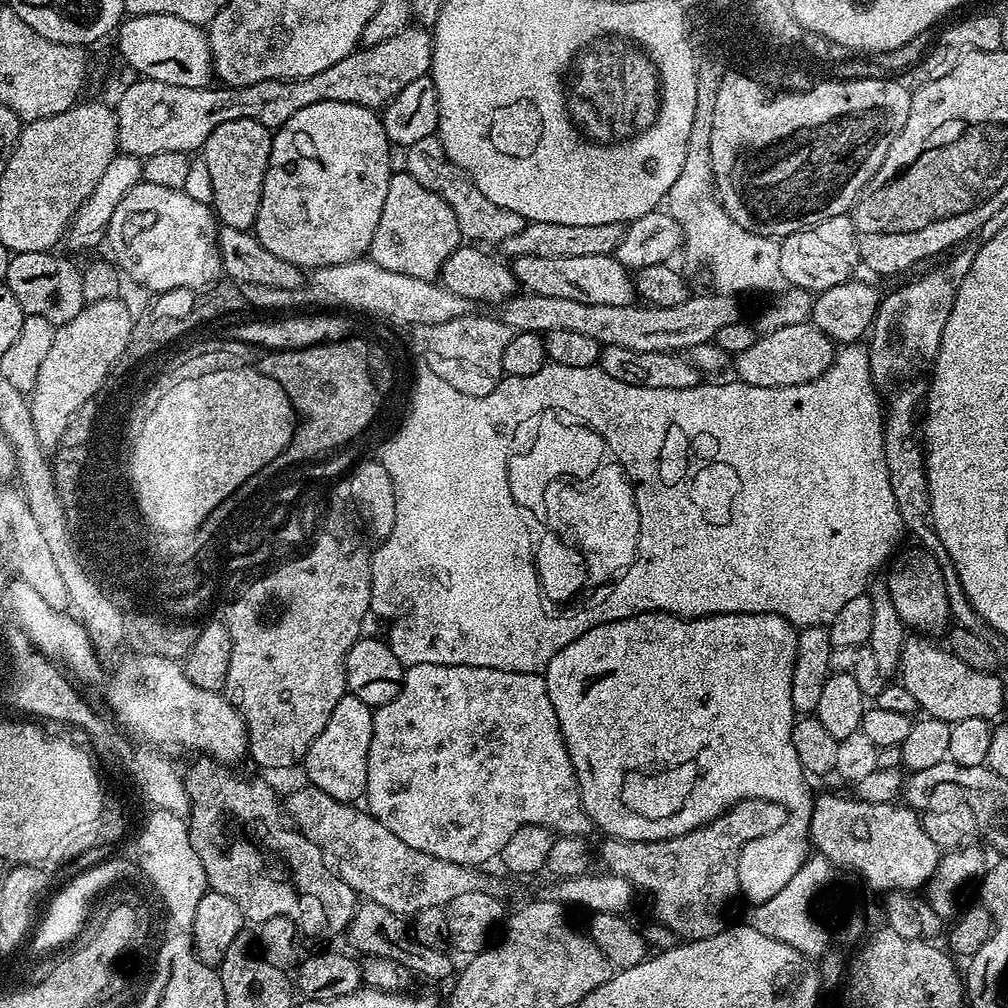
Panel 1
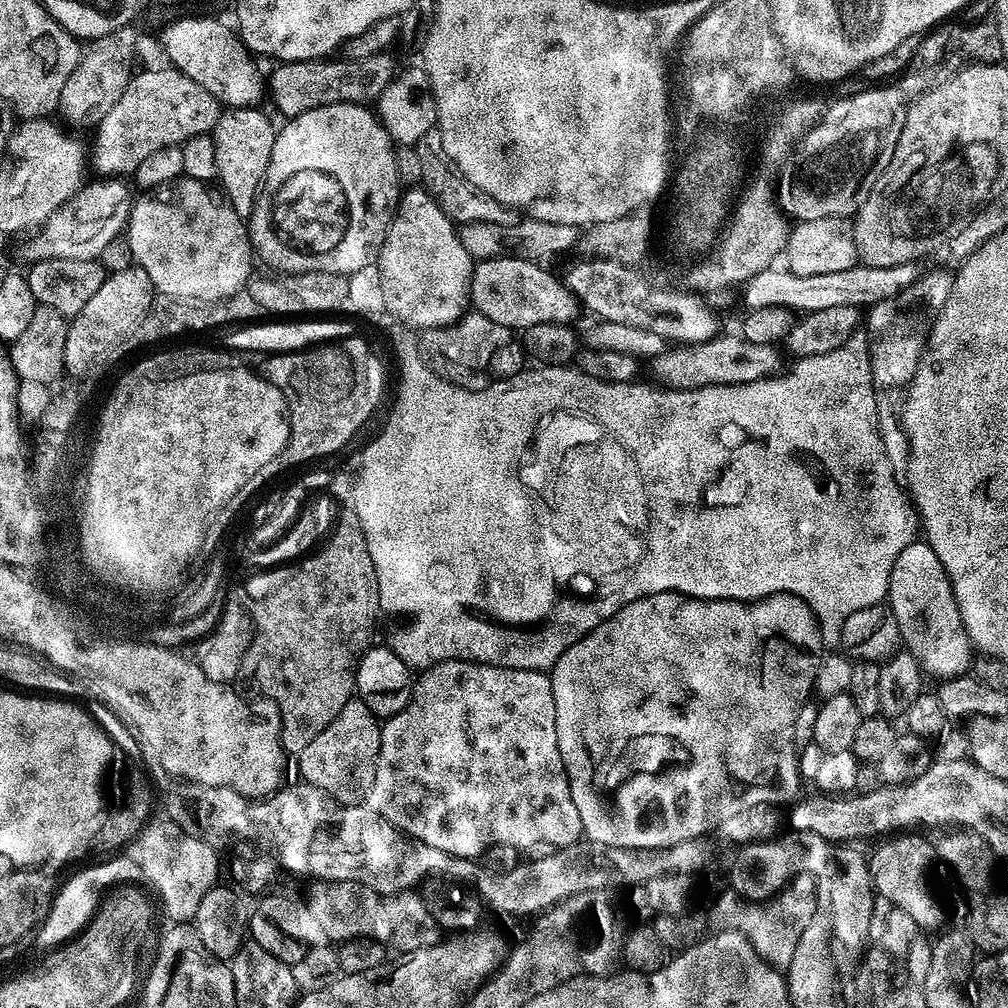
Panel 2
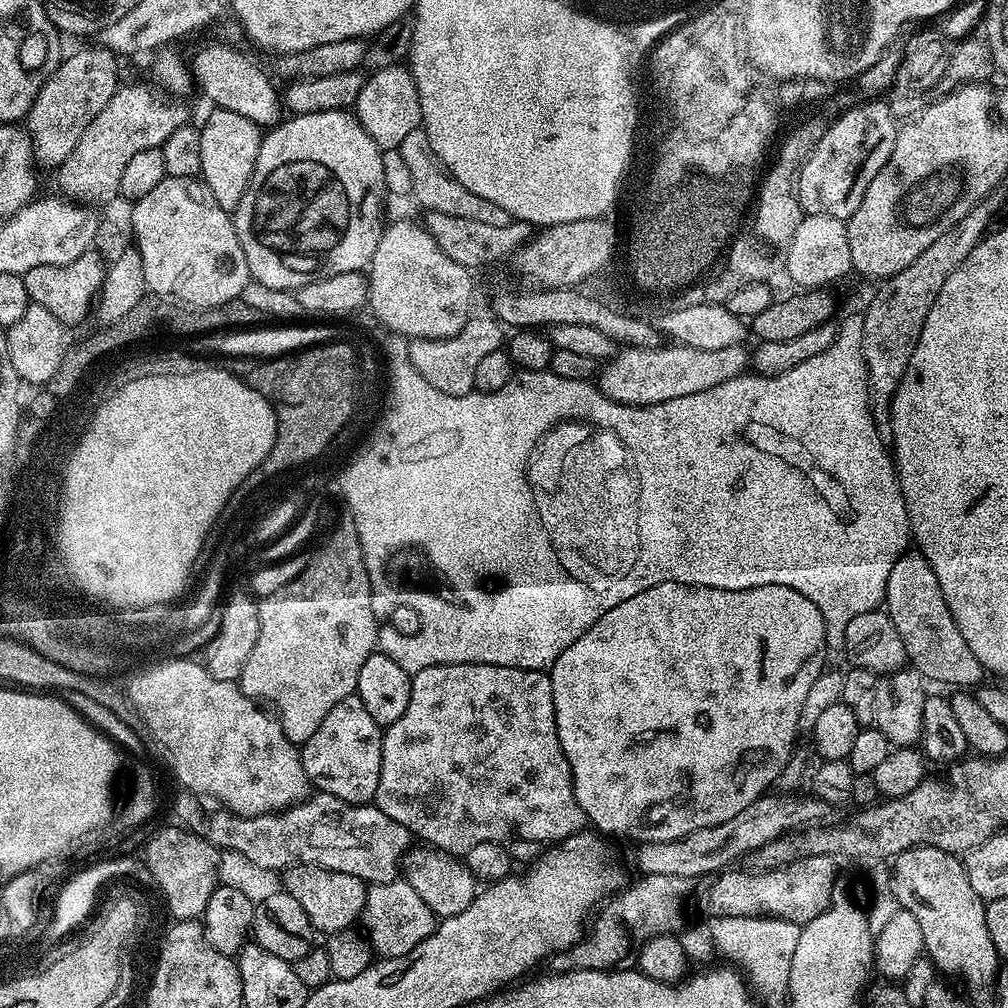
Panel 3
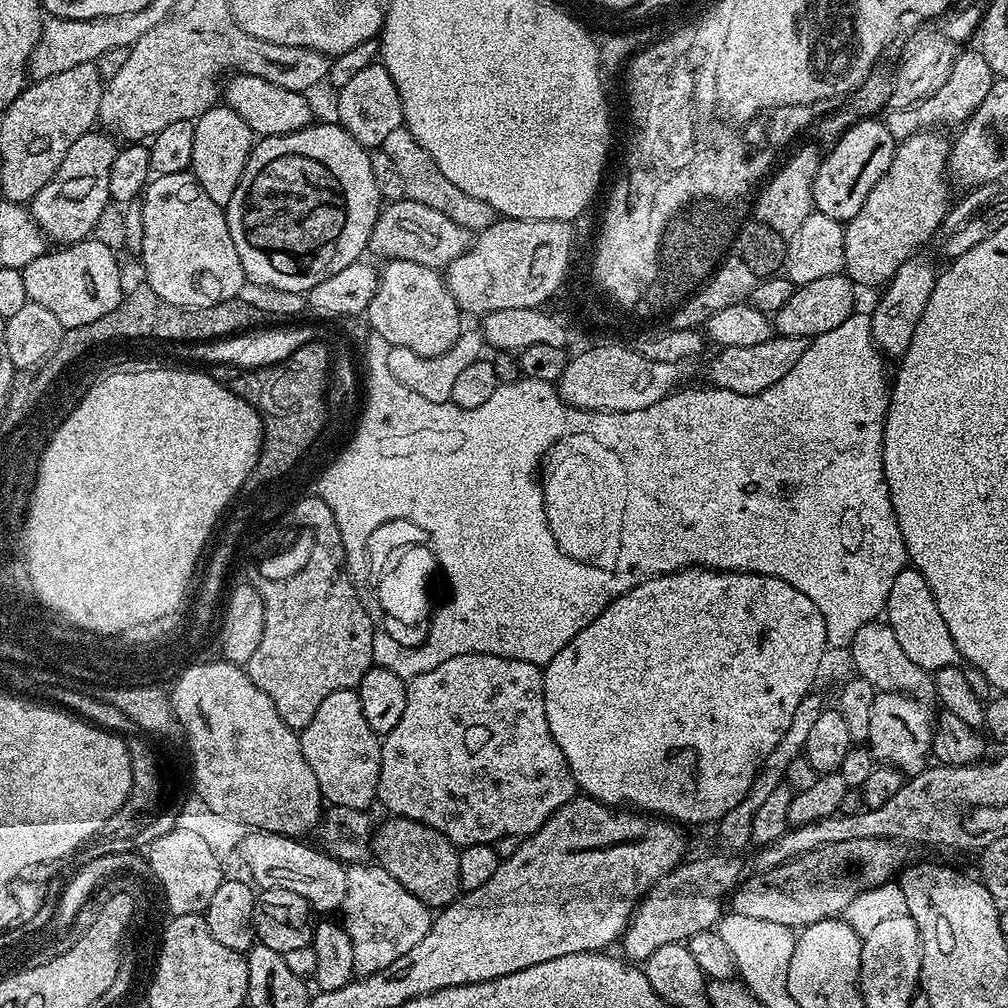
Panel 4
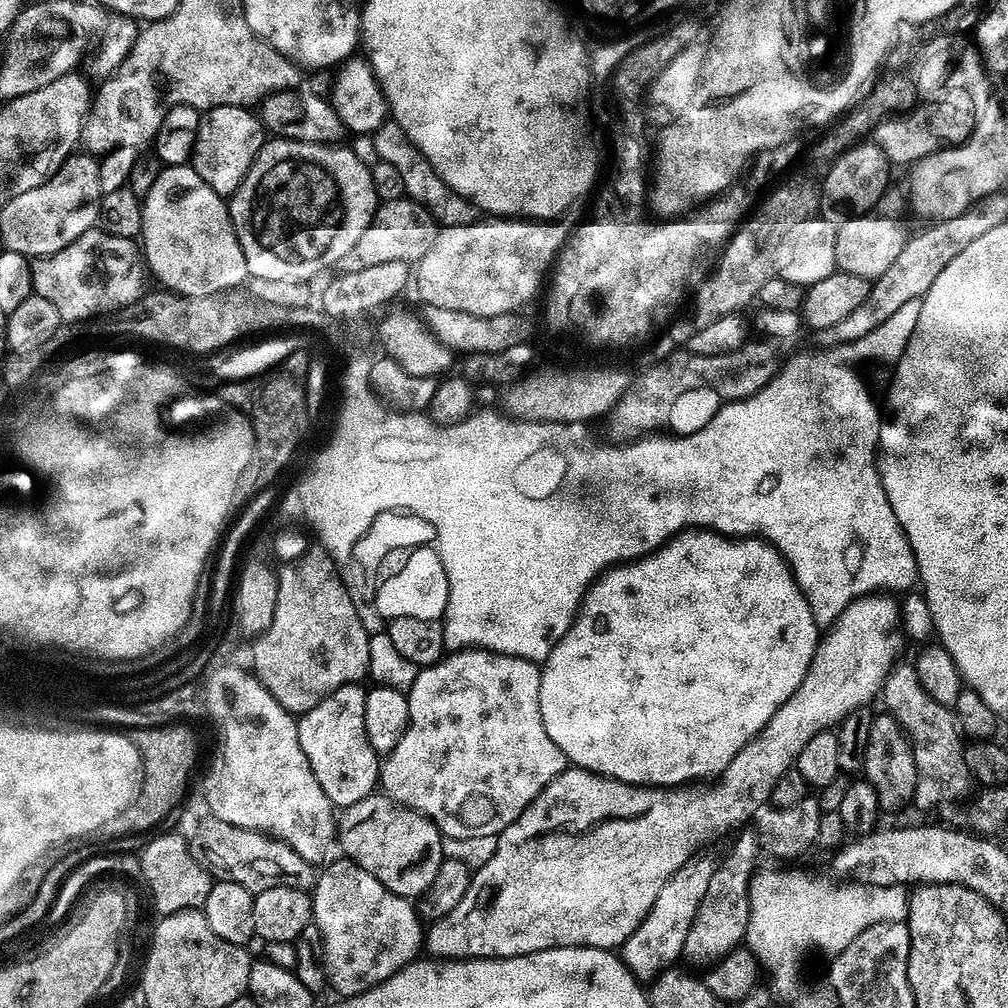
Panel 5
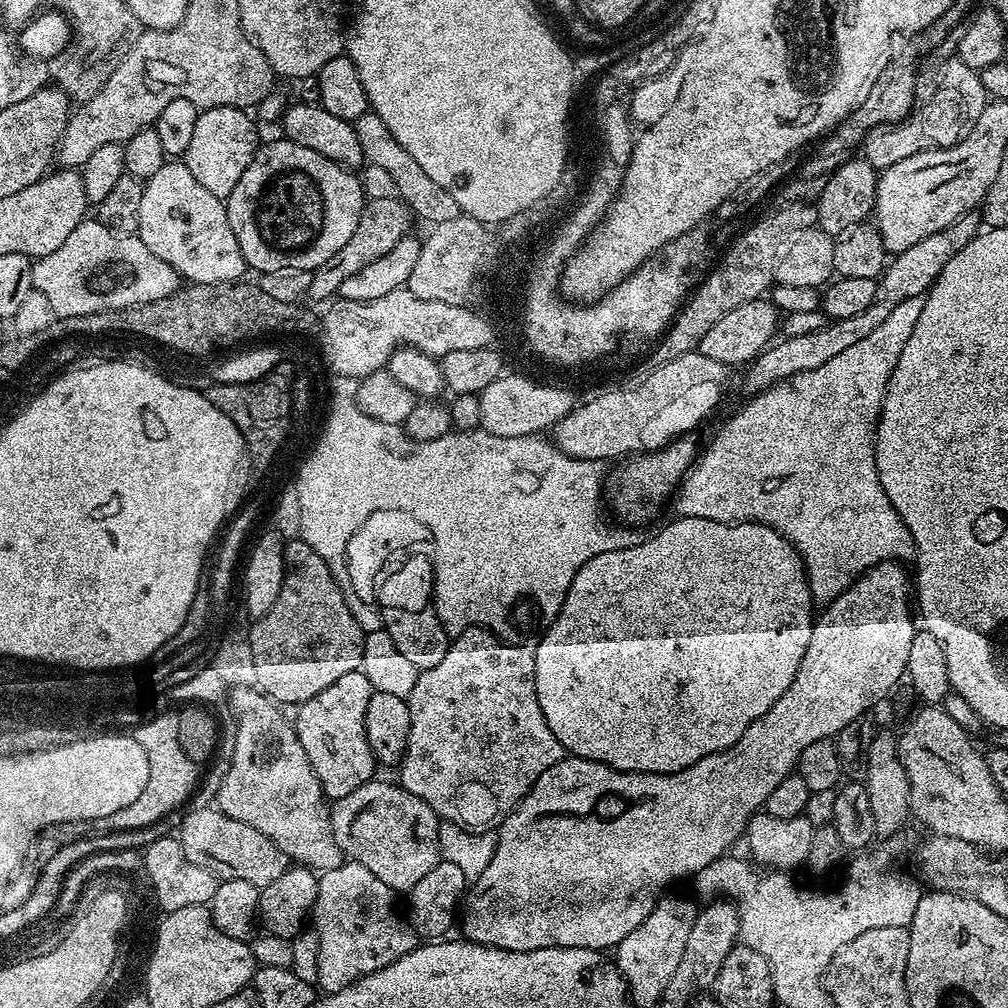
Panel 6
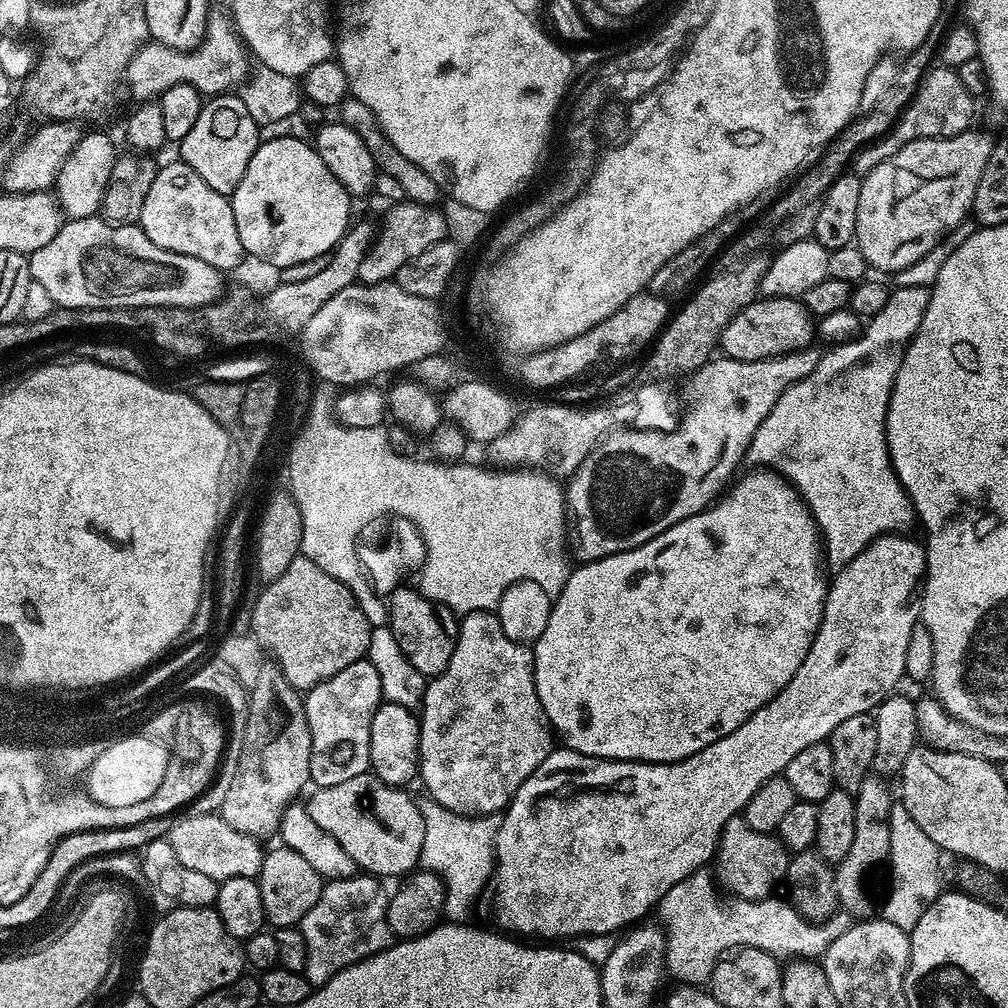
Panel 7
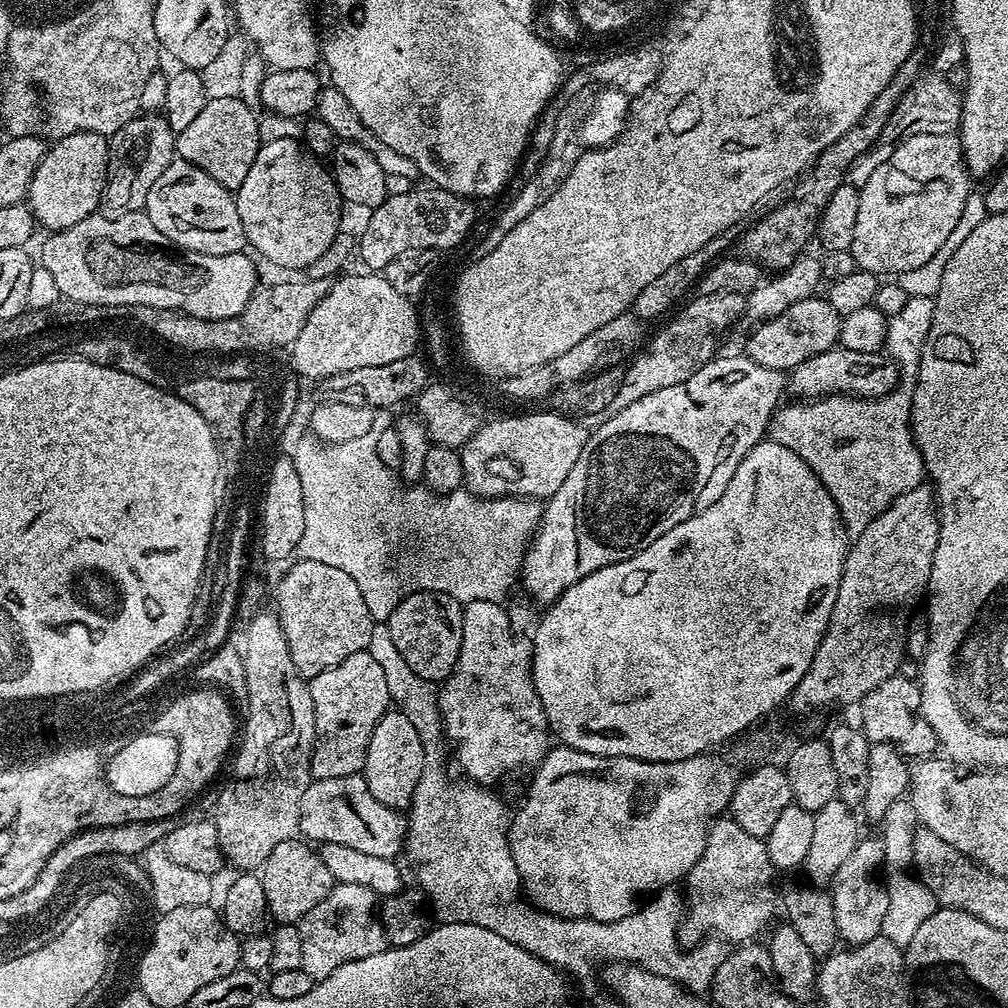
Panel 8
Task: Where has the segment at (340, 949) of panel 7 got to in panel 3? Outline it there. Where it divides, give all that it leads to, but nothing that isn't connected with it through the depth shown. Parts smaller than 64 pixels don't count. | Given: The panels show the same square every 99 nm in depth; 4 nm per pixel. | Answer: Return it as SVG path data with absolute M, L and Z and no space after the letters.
M400 882L374 884L369 887L364 903L362 925L364 924L363 931L377 957L393 960L410 954L410 950L414 950L414 946L418 946L426 938L430 938L437 923L437 916L432 913L430 906L426 906L426 902L422 902L422 898L418 898L418 894L413 888L405 887Z

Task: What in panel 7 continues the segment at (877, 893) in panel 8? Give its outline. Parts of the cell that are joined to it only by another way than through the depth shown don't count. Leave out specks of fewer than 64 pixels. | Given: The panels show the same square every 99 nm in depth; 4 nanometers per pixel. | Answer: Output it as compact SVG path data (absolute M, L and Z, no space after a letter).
M870 774L854 795L856 798L856 822L854 826L854 842L843 860L835 865L836 893L840 895L841 905L852 912L857 912L857 917L868 918L872 912L872 883L876 880L876 871L888 864L890 854L890 834L892 823L888 821L892 813L894 797L888 789L885 777L880 774Z

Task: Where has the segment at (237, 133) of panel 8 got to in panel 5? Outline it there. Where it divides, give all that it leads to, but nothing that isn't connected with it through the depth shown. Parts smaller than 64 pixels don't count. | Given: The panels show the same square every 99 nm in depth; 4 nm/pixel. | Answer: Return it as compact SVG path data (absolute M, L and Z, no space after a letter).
M218 106L207 109L201 115L198 126L198 138L192 151L192 169L218 195L231 198L238 190L242 178L250 170L254 158L260 152L266 139L266 129L260 117L251 107Z

